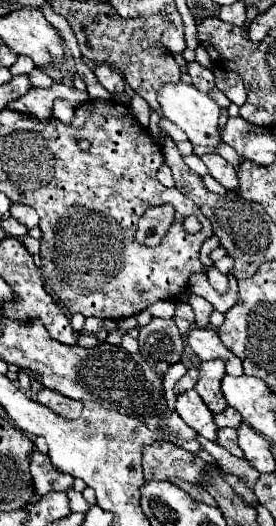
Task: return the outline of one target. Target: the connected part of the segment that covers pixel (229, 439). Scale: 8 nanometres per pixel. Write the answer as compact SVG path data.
M229 427L219 429L219 431L217 431L217 443L223 445L231 455L235 455L235 457L243 457L241 447L237 445L237 429L229 429Z

